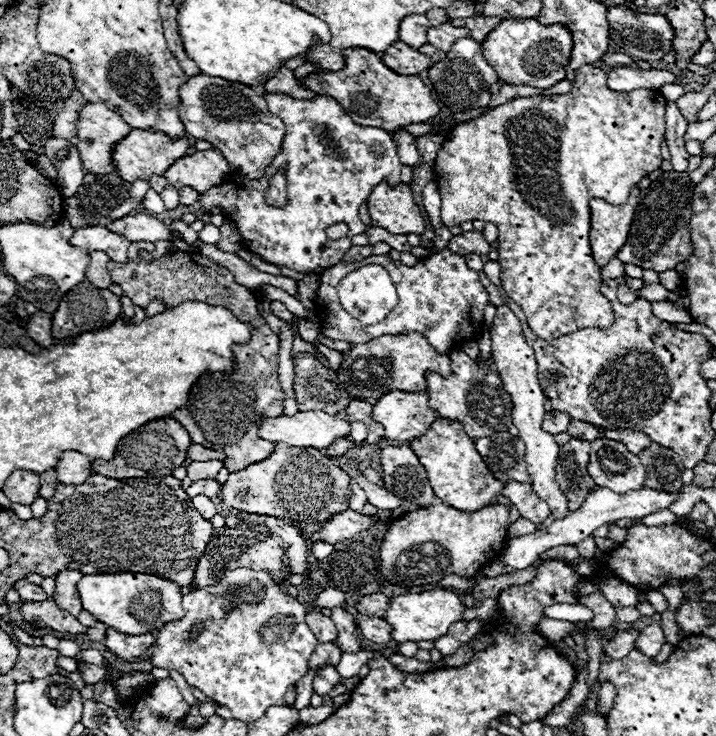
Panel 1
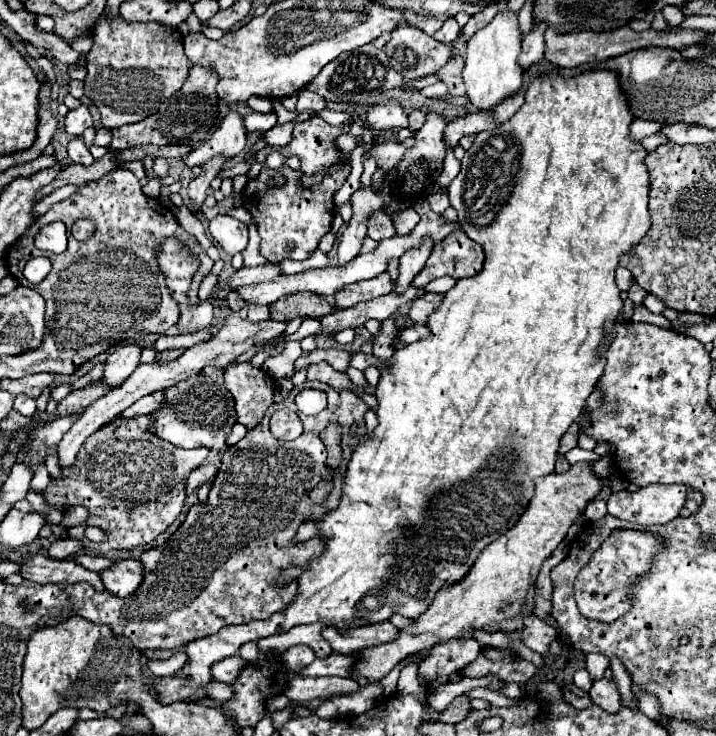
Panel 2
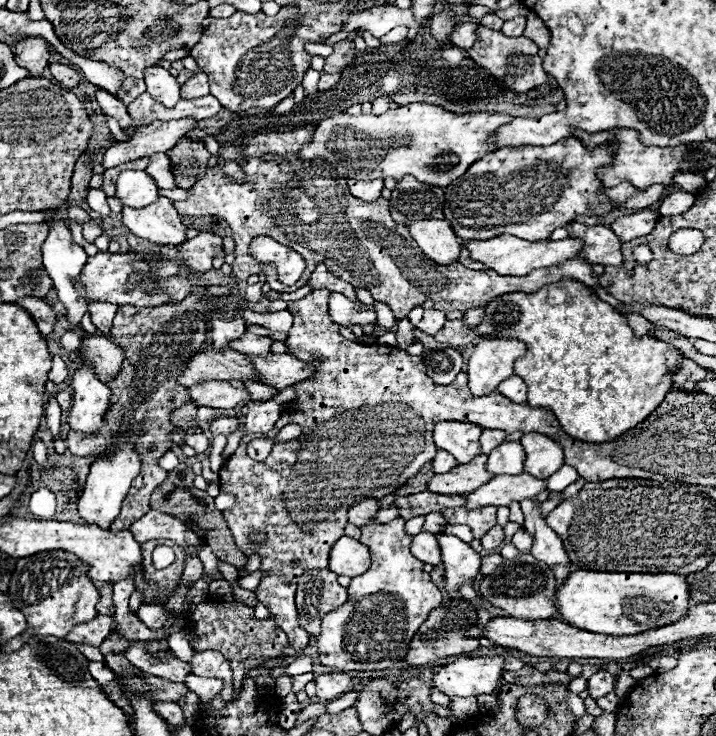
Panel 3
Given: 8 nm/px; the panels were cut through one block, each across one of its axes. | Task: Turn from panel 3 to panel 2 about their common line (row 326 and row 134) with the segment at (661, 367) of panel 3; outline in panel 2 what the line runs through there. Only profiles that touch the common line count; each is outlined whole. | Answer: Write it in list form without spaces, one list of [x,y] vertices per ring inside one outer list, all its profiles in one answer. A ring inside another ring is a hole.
[[[582,70],[576,76],[564,78],[564,76],[538,76],[526,90],[526,102],[522,108],[500,128],[494,128],[490,132],[478,132],[474,138],[474,144],[466,150],[462,158],[460,174],[452,180],[448,188],[450,206],[458,212],[458,224],[466,232],[466,236],[478,244],[482,244],[486,260],[480,274],[474,278],[458,280],[452,290],[444,294],[444,300],[440,308],[428,318],[426,326],[430,330],[430,336],[404,346],[394,352],[394,356],[380,364],[372,354],[358,352],[352,358],[352,366],[360,371],[366,370],[371,365],[377,366],[380,370],[380,382],[376,386],[376,398],[378,398],[378,426],[374,428],[374,434],[364,434],[360,442],[354,446],[350,462],[346,466],[346,476],[342,484],[342,498],[336,510],[330,510],[322,520],[308,520],[298,528],[298,534],[294,538],[296,544],[322,538],[326,542],[326,550],[322,556],[310,560],[304,568],[292,566],[286,568],[276,580],[278,586],[286,586],[292,580],[298,582],[298,594],[284,610],[272,614],[266,620],[252,620],[248,624],[240,626],[226,626],[214,636],[198,638],[186,644],[184,652],[188,656],[188,662],[174,674],[166,678],[154,678],[152,688],[158,694],[160,704],[172,704],[172,702],[196,702],[208,698],[206,684],[214,682],[212,676],[212,664],[220,662],[228,656],[238,656],[238,648],[246,642],[258,642],[260,638],[284,634],[292,626],[298,624],[312,624],[322,622],[324,626],[334,626],[340,634],[344,634],[350,628],[360,628],[368,624],[388,622],[394,614],[406,616],[406,618],[418,618],[422,616],[428,606],[434,602],[434,596],[438,590],[452,586],[460,582],[472,568],[474,560],[486,548],[490,542],[494,542],[502,532],[510,530],[522,512],[526,510],[530,498],[534,496],[534,478],[548,476],[554,470],[554,462],[558,456],[558,442],[562,434],[568,430],[568,426],[580,416],[580,412],[586,406],[586,398],[592,394],[596,382],[600,380],[606,364],[606,350],[608,344],[612,344],[612,336],[616,336],[616,322],[622,312],[622,298],[620,290],[614,282],[614,270],[618,266],[618,258],[628,252],[628,248],[636,246],[644,234],[650,228],[650,216],[648,216],[648,190],[650,190],[650,174],[644,166],[644,160],[648,152],[644,146],[630,138],[630,124],[634,120],[634,114],[628,108],[628,102],[620,90],[618,74],[610,70]],[[432,518],[444,518],[444,538],[432,536],[430,532],[430,520]]]

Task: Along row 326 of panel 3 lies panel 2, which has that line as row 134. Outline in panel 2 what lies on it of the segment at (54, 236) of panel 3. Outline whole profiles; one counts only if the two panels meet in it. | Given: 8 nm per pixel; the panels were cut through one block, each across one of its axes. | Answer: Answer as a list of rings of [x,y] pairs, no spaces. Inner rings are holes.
[[[80,106],[66,114],[66,132],[70,136],[80,136],[90,126],[92,126],[92,116],[86,106]]]

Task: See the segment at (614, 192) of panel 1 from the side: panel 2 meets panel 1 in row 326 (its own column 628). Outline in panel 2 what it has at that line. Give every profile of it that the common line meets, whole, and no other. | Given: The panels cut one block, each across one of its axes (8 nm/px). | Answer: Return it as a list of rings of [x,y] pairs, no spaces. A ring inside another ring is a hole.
[[[614,530],[606,542],[592,554],[590,562],[580,570],[574,582],[574,594],[580,612],[586,618],[612,622],[628,610],[628,588],[648,570],[652,556],[660,552],[660,538],[648,532],[636,530]]]

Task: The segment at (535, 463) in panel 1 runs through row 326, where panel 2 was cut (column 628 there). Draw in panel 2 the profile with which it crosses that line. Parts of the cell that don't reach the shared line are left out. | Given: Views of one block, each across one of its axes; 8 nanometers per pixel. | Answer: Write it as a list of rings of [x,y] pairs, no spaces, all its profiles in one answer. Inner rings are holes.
[[[650,484],[636,492],[622,490],[608,498],[608,514],[644,526],[666,524],[684,506],[686,490],[686,486],[678,484]]]

